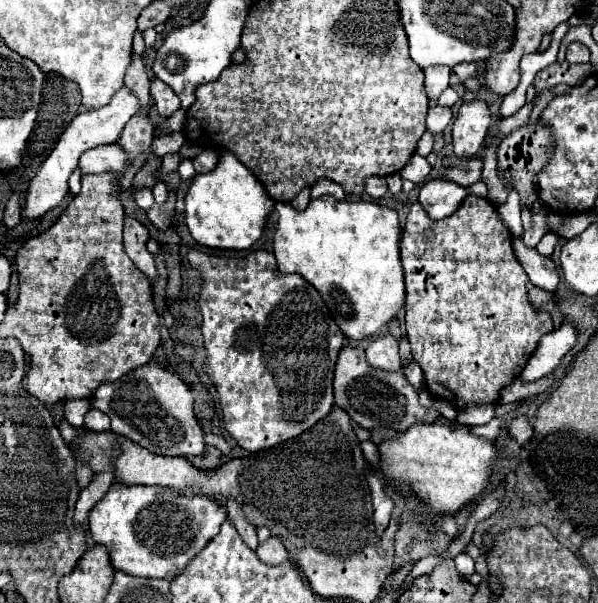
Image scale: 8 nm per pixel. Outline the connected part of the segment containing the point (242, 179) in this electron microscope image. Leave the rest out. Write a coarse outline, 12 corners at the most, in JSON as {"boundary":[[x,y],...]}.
{"boundary":[[231,151],[195,175],[185,221],[199,245],[243,251],[275,201]]}

